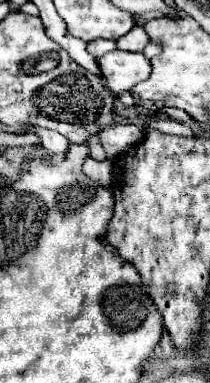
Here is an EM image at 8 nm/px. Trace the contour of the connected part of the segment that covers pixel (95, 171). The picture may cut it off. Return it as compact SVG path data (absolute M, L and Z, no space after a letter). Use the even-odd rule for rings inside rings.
M88 157L84 161L84 173L90 179L96 179L98 183L104 183L108 187L112 181L112 163L110 161L96 161L96 159Z

